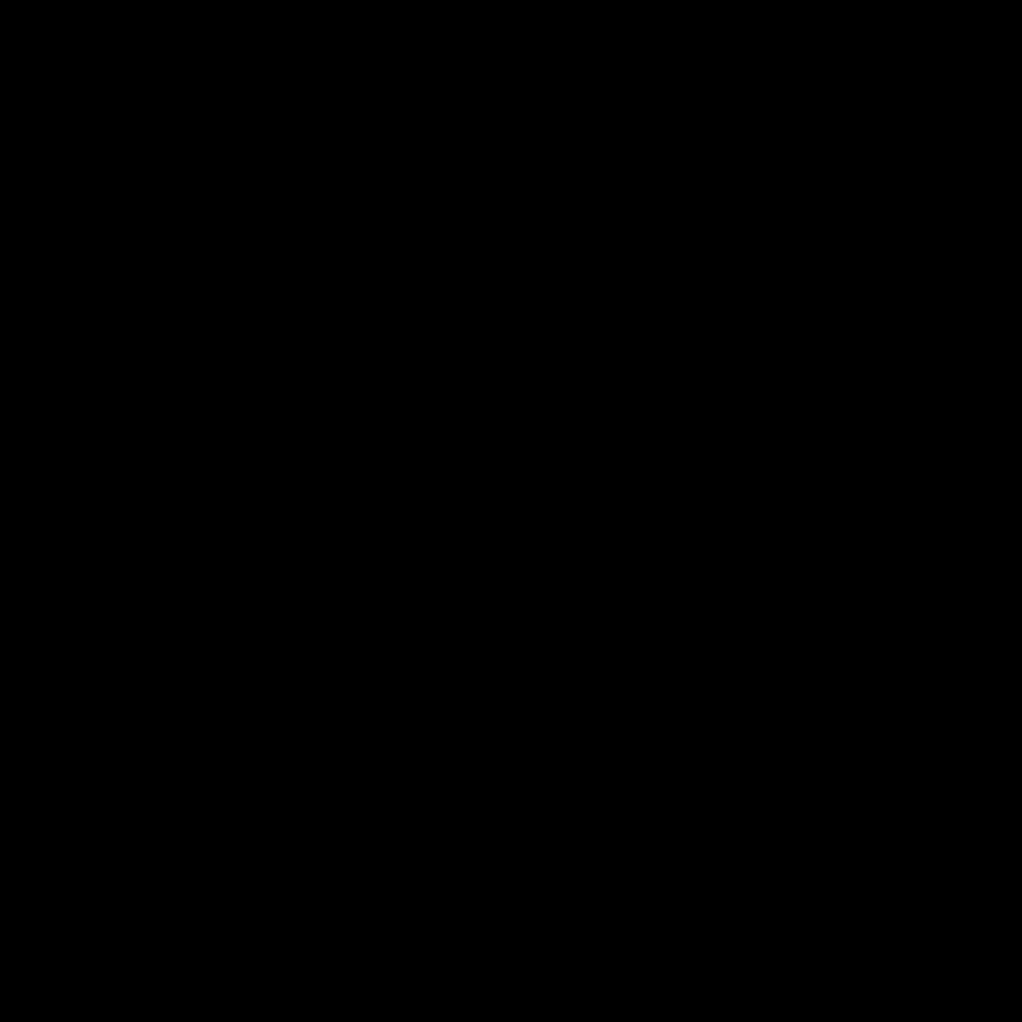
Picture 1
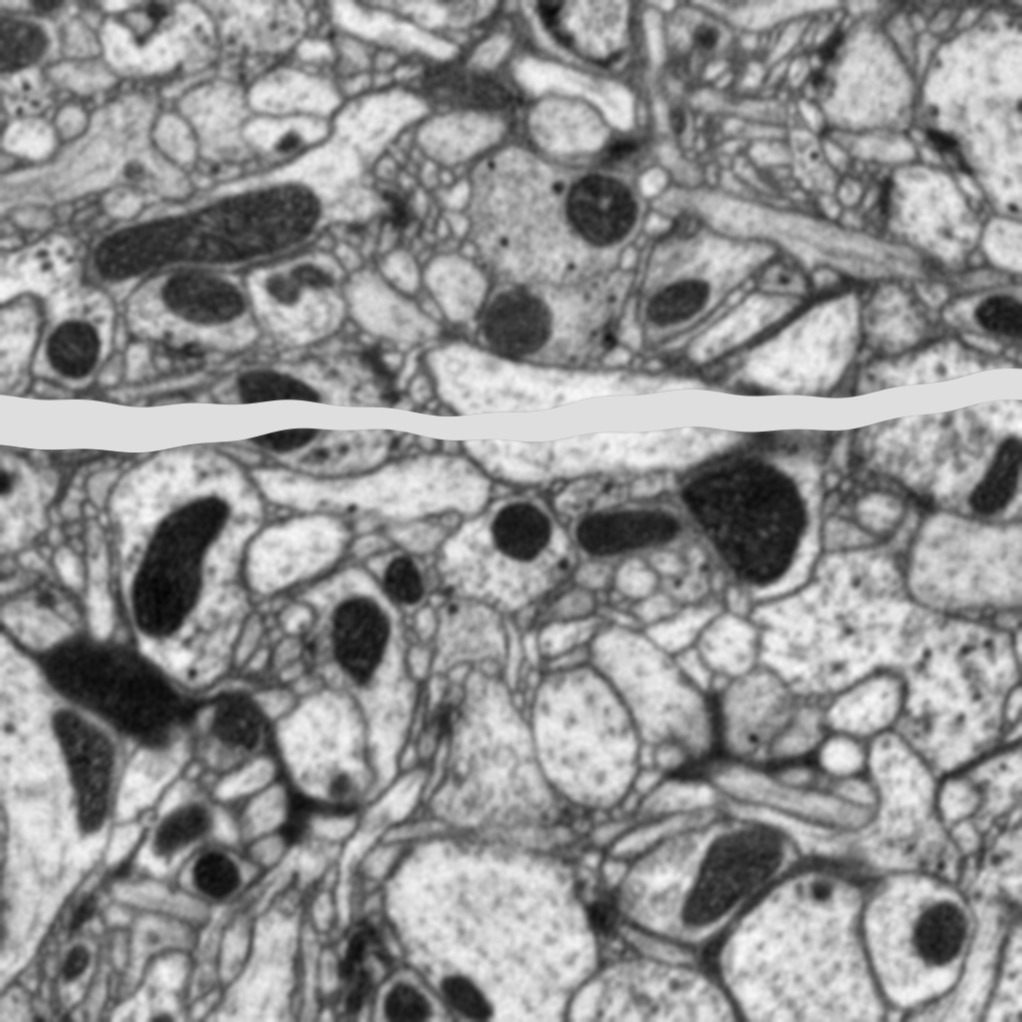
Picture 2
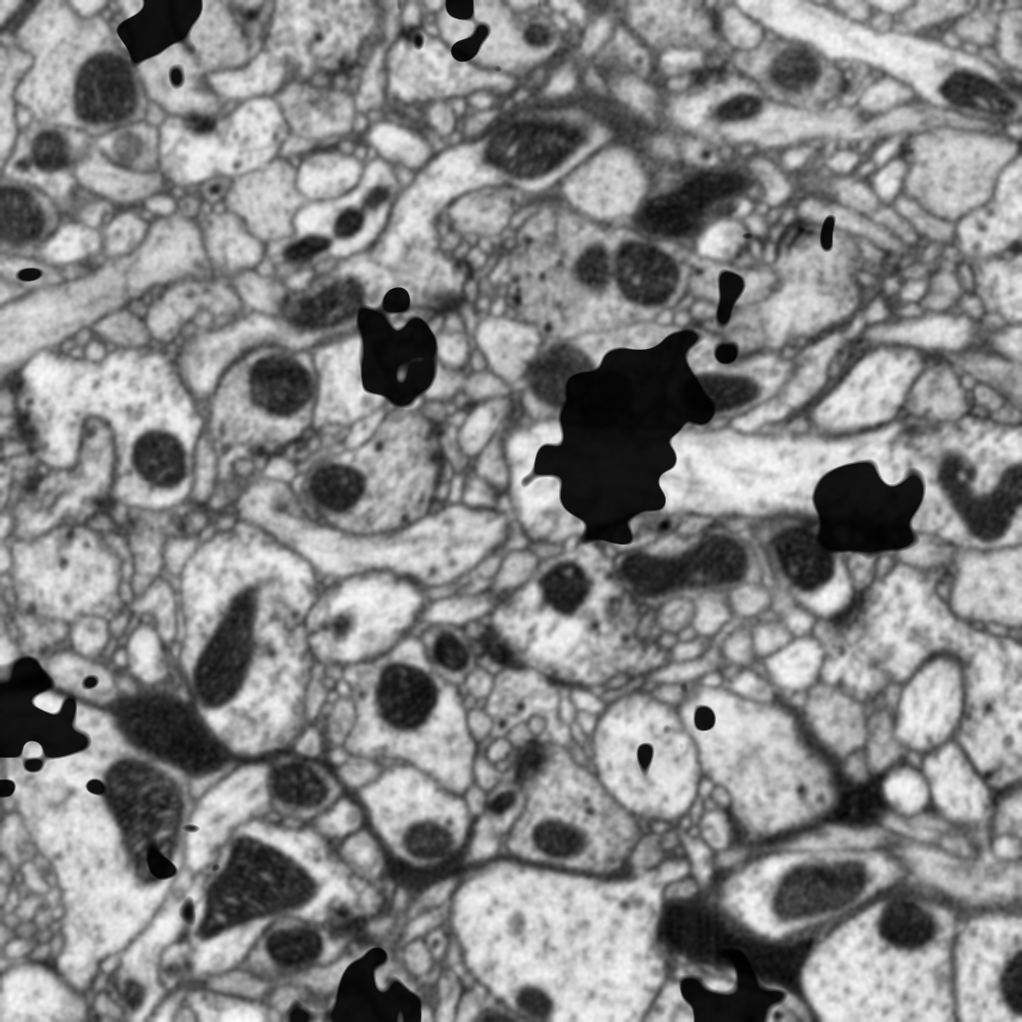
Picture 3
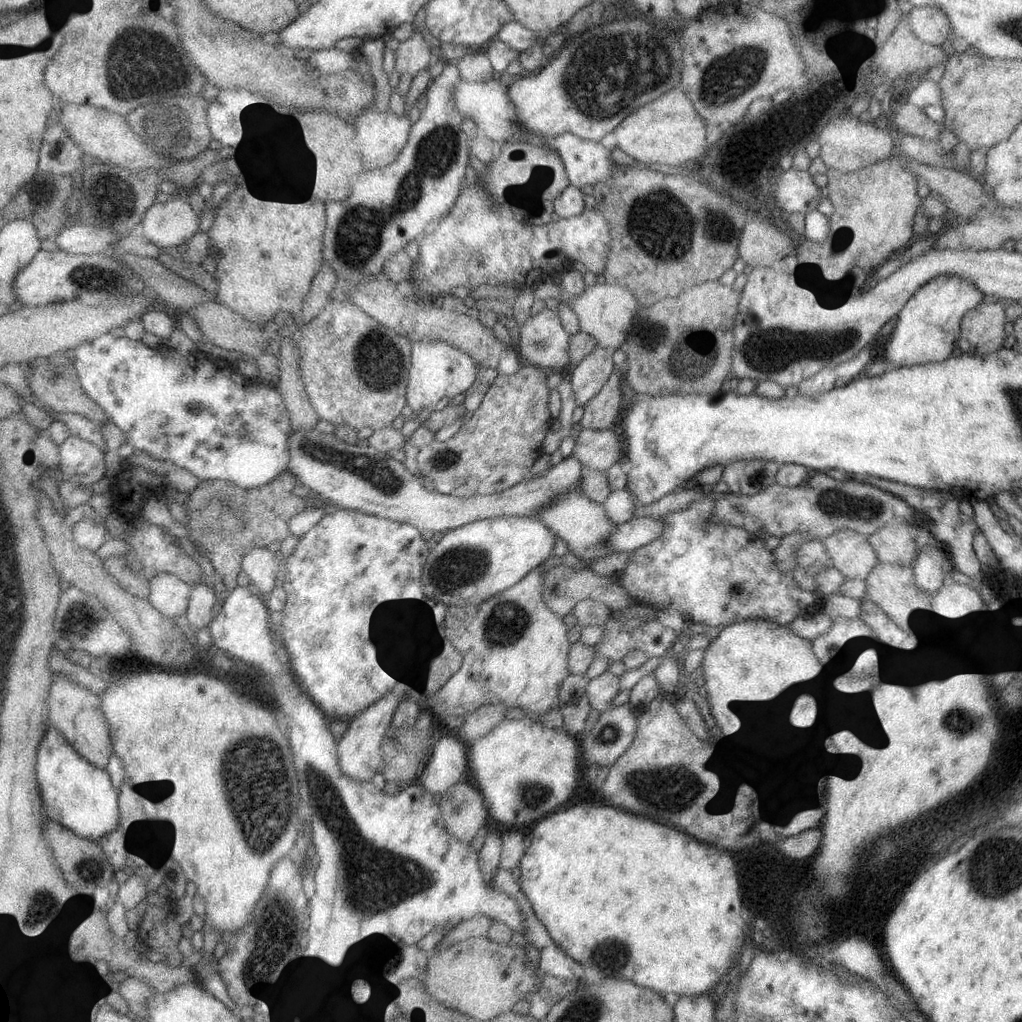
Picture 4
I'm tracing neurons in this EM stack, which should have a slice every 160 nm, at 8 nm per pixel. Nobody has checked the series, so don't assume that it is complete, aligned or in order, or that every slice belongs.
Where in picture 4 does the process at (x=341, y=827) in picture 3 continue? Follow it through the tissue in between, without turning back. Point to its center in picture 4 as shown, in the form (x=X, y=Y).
(x=447, y=764)

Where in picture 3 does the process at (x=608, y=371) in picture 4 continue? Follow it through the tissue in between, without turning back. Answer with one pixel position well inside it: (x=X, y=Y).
(x=481, y=424)

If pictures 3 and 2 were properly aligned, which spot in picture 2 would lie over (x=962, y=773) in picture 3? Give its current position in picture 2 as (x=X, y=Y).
(x=907, y=743)

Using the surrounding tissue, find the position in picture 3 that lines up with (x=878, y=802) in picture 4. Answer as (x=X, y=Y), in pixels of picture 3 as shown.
(x=776, y=839)

